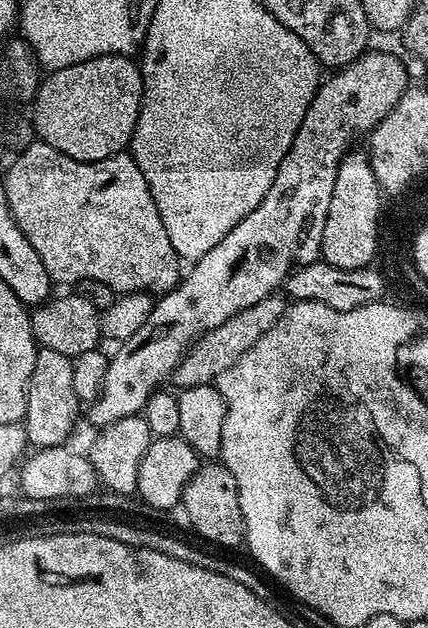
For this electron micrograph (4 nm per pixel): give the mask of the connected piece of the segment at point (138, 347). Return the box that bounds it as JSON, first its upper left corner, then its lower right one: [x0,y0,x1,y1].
[87,49,410,429]

